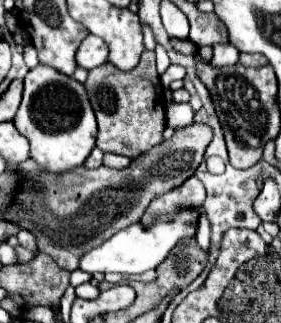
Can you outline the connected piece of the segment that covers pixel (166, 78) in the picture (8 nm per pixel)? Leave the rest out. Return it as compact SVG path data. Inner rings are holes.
M172 64L160 76L161 86L163 86L163 88L168 88L171 82L175 80L182 80L185 76L186 70L182 66Z

